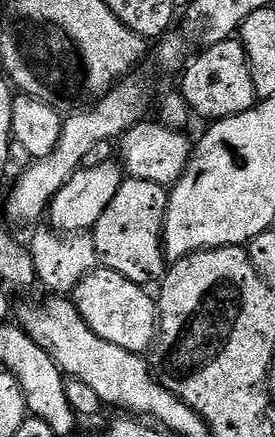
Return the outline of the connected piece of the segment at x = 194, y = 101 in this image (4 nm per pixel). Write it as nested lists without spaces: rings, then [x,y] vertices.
[[[235,37],[205,49],[191,62],[192,59],[186,66],[188,75],[184,78],[182,93],[193,115],[200,117],[201,114],[207,120],[219,120],[251,110],[256,105],[258,99],[248,67],[248,57],[244,45]]]

